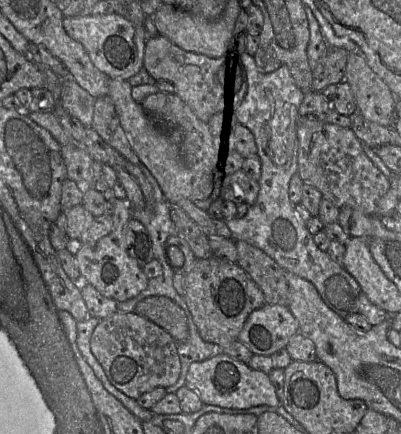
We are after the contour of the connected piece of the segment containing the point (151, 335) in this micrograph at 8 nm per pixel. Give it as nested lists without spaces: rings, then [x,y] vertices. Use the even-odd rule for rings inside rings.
[[[115,312],[95,327],[90,348],[110,383],[126,396],[137,399],[156,387],[173,385],[180,374],[177,342],[163,328],[133,312]]]

